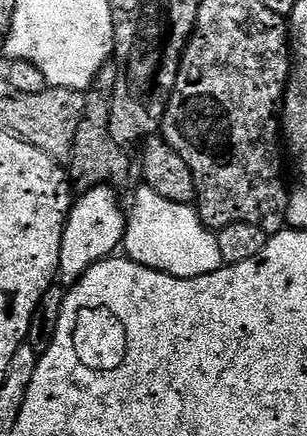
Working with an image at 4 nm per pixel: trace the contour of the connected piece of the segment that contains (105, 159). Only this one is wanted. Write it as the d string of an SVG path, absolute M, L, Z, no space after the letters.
M116 63L105 64L95 74L91 86L85 92L85 113L83 122L79 122L79 130L75 130L73 149L67 157L67 172L78 189L88 190L112 185L129 168L129 160L125 157L126 149L115 142L109 133L109 103L113 101L113 91L117 81Z

